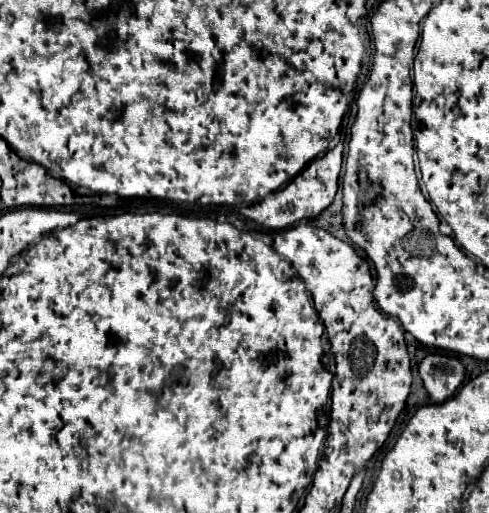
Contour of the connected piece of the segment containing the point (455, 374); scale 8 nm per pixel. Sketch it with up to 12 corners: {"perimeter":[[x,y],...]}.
{"perimeter":[[429,354],[419,376],[433,402],[451,398],[465,380],[455,356]]}

